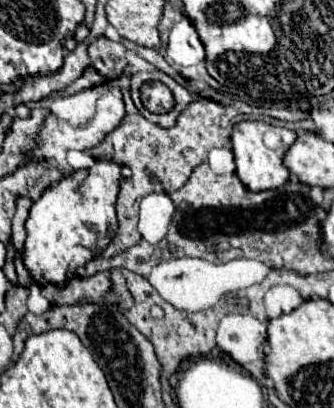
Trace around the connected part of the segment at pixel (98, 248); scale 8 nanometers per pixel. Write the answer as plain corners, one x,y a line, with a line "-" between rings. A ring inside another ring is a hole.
97,159
93,167
85,169
83,181
75,183
69,175
43,191
25,221
27,241
23,261
33,279
61,285
71,279
77,269
101,255
117,231
115,201
119,195
119,181
121,165
115,161

